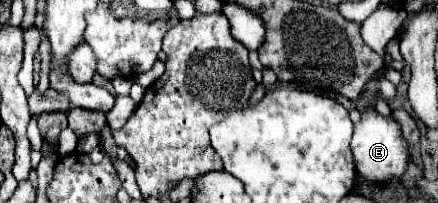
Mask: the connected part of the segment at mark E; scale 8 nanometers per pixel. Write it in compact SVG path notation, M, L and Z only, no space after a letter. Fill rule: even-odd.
M369 110L363 114L361 122L355 126L353 138L351 138L351 152L355 156L355 168L361 176L367 180L373 180L373 184L381 184L389 180L391 176L401 178L407 168L409 152L407 142L401 136L401 128L393 118L383 118L379 112Z

